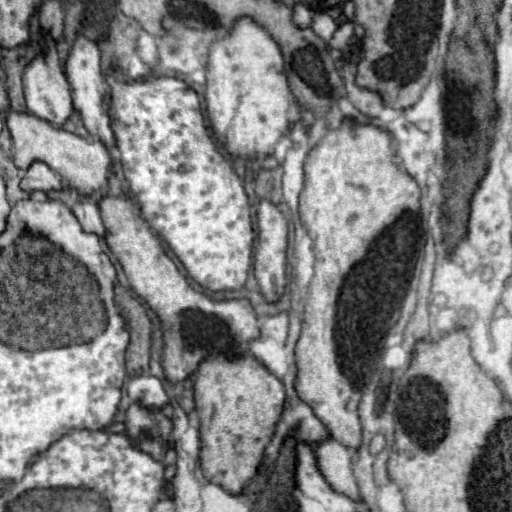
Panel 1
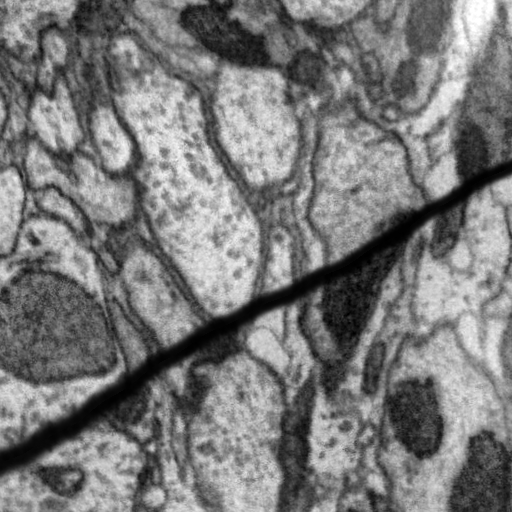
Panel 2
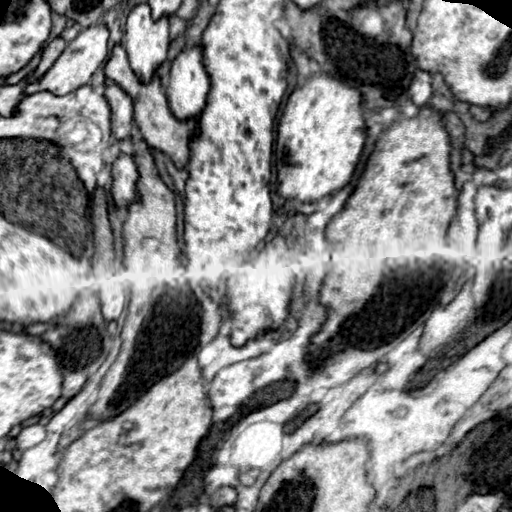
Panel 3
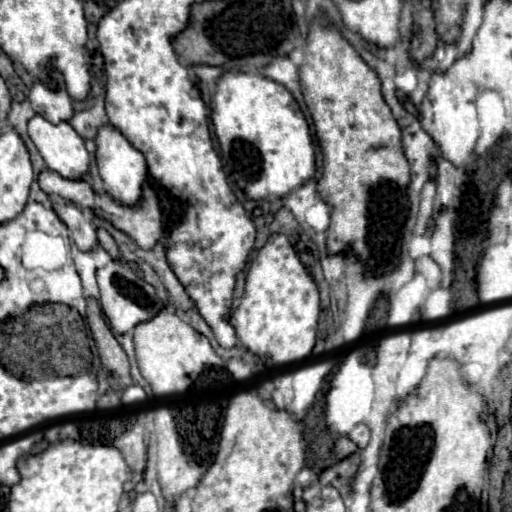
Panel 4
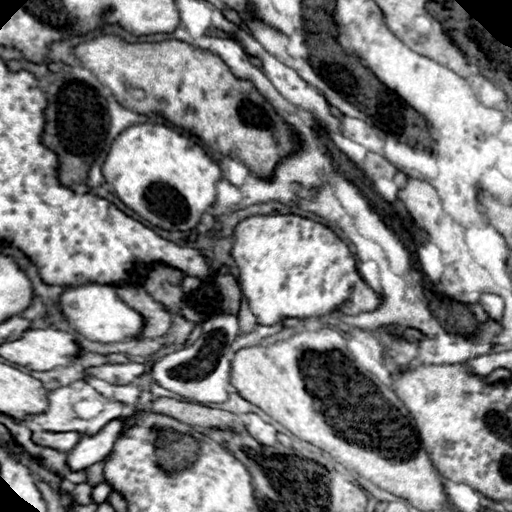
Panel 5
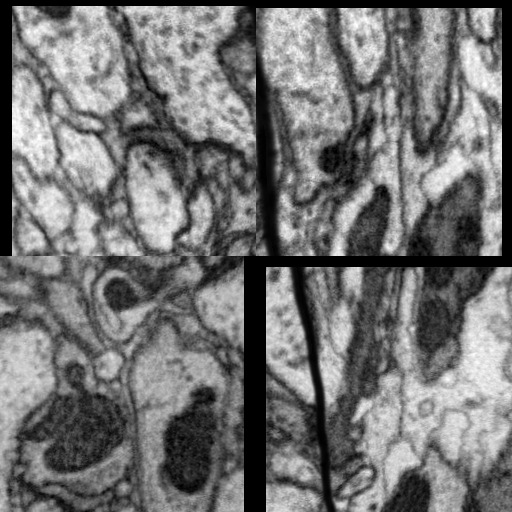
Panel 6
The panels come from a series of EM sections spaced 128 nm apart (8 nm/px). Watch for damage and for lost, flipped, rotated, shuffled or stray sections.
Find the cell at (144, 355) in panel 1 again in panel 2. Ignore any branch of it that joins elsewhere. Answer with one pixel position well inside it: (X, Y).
(133, 342)

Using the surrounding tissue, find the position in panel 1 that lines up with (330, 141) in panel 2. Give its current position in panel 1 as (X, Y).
(322, 124)

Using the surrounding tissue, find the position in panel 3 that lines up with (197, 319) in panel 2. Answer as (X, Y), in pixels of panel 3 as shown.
(179, 261)

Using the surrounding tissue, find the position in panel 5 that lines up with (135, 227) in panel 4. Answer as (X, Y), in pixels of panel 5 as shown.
(138, 331)

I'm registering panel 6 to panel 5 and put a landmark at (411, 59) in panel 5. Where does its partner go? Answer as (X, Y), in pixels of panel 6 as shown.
(498, 296)

